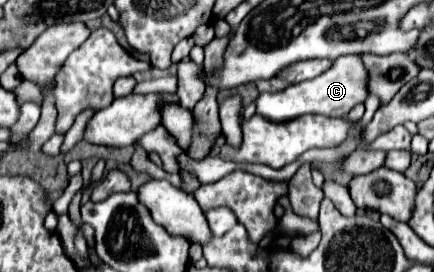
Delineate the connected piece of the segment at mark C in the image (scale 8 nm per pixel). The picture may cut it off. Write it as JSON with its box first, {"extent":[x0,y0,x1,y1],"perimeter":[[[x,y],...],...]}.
{"extent":[256,56,368,122],"perimeter":[[[344,56],[332,62],[332,68],[326,70],[322,76],[292,84],[274,94],[260,94],[256,98],[256,112],[266,116],[272,122],[286,122],[304,114],[324,114],[332,118],[344,118],[356,104],[364,104],[368,98],[368,72],[364,68],[362,56]]]}

